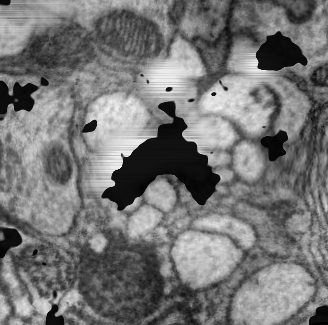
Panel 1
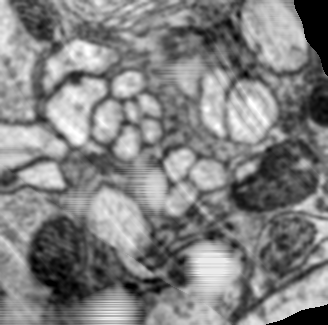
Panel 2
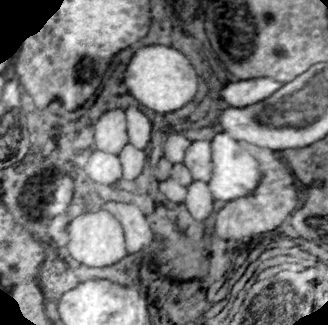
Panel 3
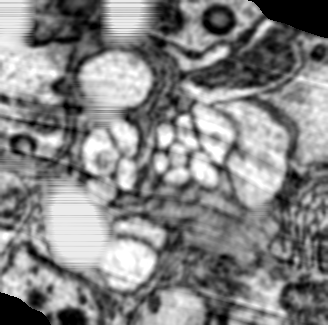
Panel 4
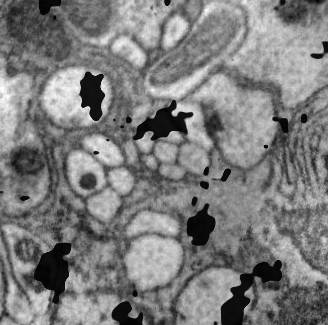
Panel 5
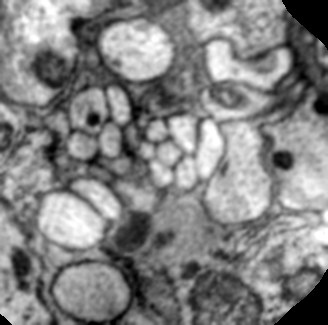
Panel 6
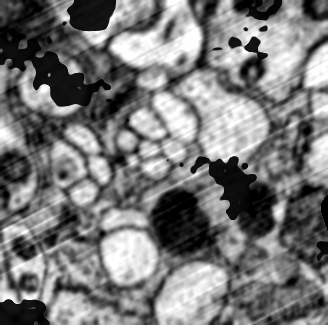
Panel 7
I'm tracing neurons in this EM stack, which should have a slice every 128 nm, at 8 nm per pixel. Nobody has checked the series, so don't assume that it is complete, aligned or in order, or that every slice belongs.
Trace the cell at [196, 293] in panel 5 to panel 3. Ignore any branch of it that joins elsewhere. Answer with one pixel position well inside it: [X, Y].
[101, 314]

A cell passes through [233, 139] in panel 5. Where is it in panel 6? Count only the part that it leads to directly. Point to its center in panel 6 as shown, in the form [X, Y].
[241, 190]

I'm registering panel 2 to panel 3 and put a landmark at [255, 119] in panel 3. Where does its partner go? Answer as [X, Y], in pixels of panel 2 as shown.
[45, 159]

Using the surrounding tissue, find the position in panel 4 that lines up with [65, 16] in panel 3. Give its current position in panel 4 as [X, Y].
[4, 89]

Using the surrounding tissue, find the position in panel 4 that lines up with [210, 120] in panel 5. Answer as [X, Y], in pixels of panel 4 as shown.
[219, 131]

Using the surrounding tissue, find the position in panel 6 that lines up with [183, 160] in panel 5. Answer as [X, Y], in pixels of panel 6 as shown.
[181, 177]

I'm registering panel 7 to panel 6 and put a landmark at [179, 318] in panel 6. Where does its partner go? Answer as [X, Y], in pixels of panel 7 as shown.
[290, 261]

